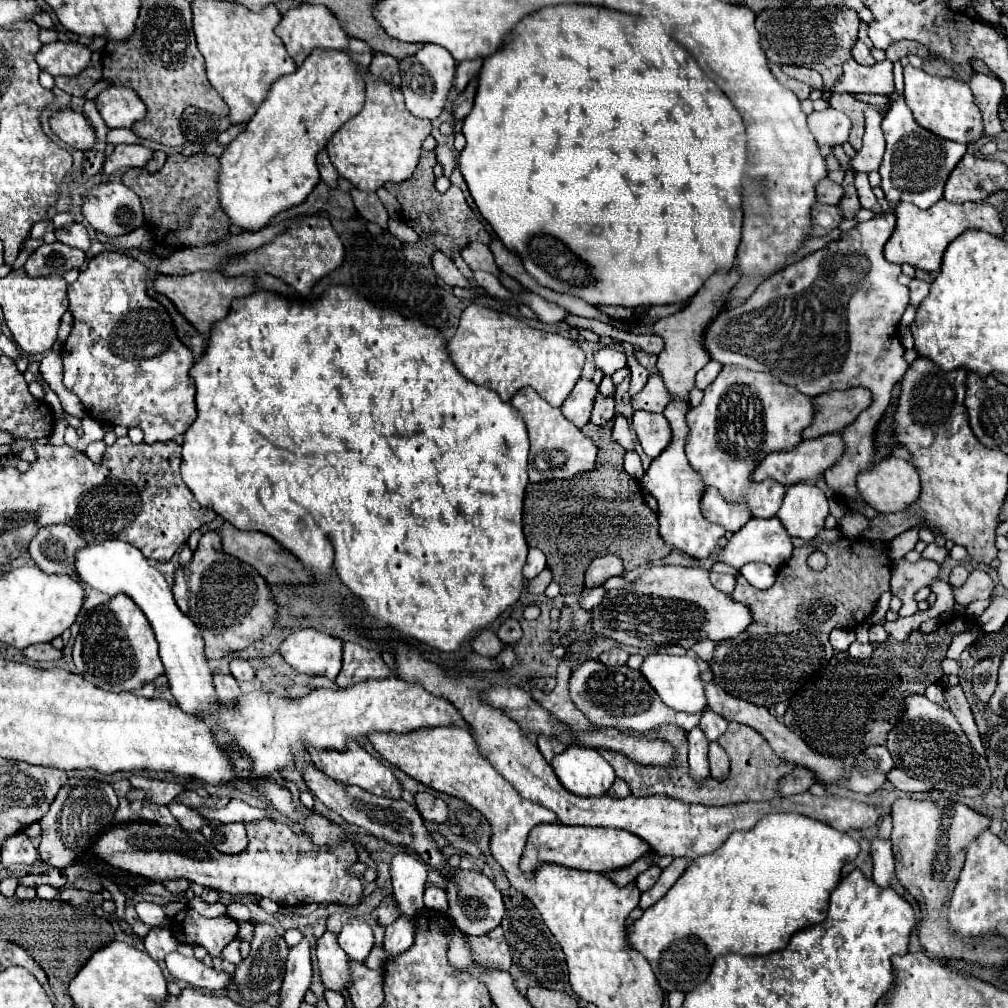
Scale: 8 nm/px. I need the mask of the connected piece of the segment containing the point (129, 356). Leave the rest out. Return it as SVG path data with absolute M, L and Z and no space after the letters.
M103 251L99 255L95 255L93 259L89 259L87 267L79 271L77 281L67 289L67 297L69 297L69 311L73 313L73 329L71 335L67 337L65 345L63 345L63 365L65 365L65 387L69 391L73 391L81 403L85 405L85 411L89 417L97 419L99 423L109 423L109 425L123 425L123 427L139 427L145 433L145 443L157 443L157 441L169 441L175 439L177 435L183 435L191 423L195 421L195 385L193 379L189 377L189 369L193 367L195 359L193 353L177 339L175 327L169 319L169 313L147 295L147 279L145 279L145 265L139 263L137 259L121 253L121 251Z

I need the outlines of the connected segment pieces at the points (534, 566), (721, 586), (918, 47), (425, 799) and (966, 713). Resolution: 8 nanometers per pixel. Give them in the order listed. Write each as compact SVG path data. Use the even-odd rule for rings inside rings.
M531 549L529 555L527 555L527 563L525 563L525 567L523 567L523 577L525 577L525 579L533 579L533 577L537 577L545 567L547 567L547 565L545 565L545 555L543 555L541 551L537 551L537 549Z
M711 573L711 583L713 587L717 587L719 591L731 595L731 591L735 589L735 577L733 575L721 575L721 573Z
M897 41L885 53L887 53L887 59L891 63L895 63L895 61L899 61L901 57L905 57L909 53L911 55L919 55L919 57L927 57L927 47L917 43L917 41Z
M417 793L415 803L417 803L417 809L419 809L419 813L425 821L443 823L449 815L449 809L447 809L445 801L439 799L439 797L433 797L431 793Z
M957 685L957 687L947 687L943 691L945 695L945 701L949 705L949 711L957 717L959 725L963 727L965 735L969 737L971 745L975 747L975 751L979 751L981 755L985 755L985 749L981 745L981 737L979 737L979 731L977 731L977 725L975 725L975 719L973 719L973 713L971 713L971 707L969 707L969 701L963 693L963 689Z

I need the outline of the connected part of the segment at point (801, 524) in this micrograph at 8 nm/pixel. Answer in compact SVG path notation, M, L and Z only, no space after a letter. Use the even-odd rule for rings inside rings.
M795 483L787 489L777 519L791 537L811 541L823 529L827 515L829 507L825 493L817 485Z

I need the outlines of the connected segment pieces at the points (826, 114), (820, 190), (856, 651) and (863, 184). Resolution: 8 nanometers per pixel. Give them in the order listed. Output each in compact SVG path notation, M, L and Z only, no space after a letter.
M827 107L825 111L813 111L807 117L807 121L809 121L809 129L815 135L815 141L819 143L819 147L843 145L849 139L849 131L851 131L849 117L845 117L845 113L833 107Z
M825 177L825 179L821 179L821 183L817 183L815 195L817 195L817 203L837 205L843 197L843 189L841 189L841 185L837 185Z
M855 641L849 647L849 655L855 657L855 659L867 659L871 655L871 651L873 651L871 643L859 643L859 641Z
M855 173L855 189L857 189L857 193L859 193L861 205L867 207L867 209L873 209L875 203L877 203L877 197L873 195L871 185L869 185L865 173Z

